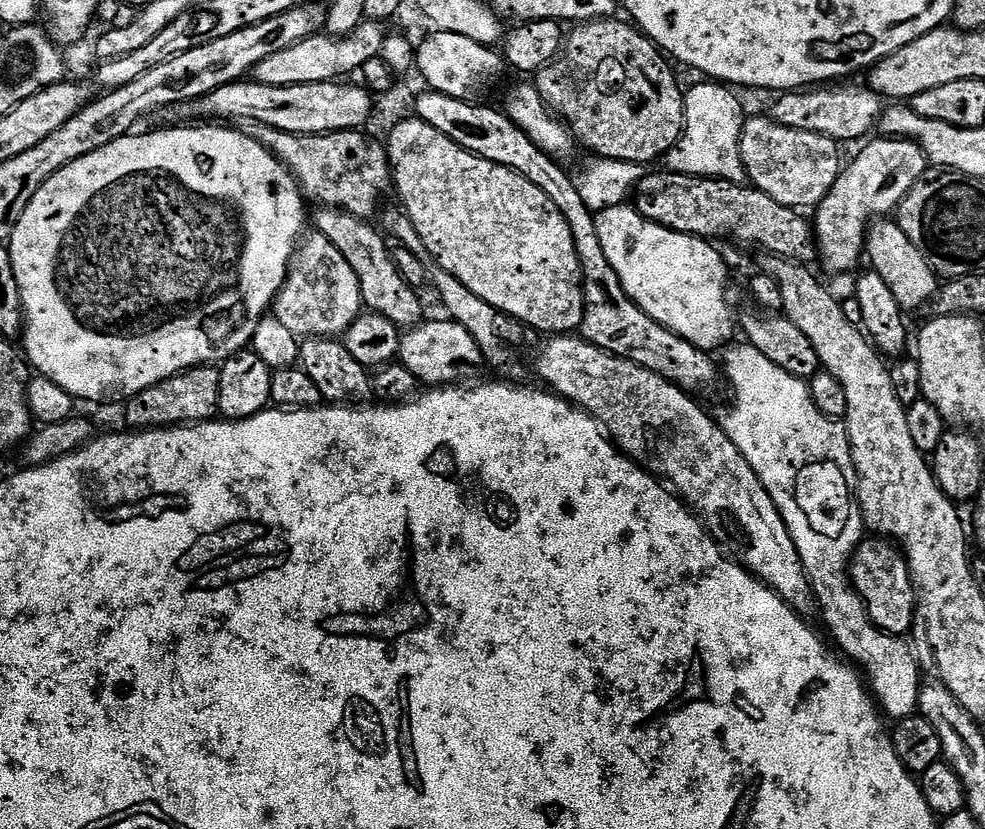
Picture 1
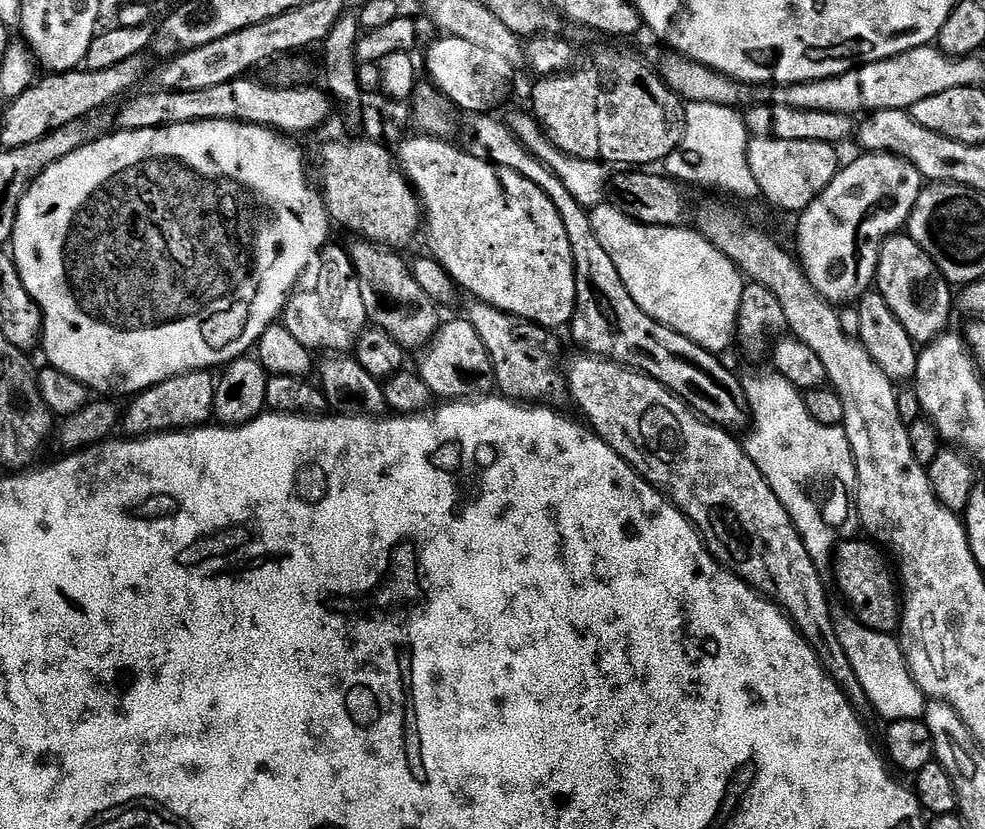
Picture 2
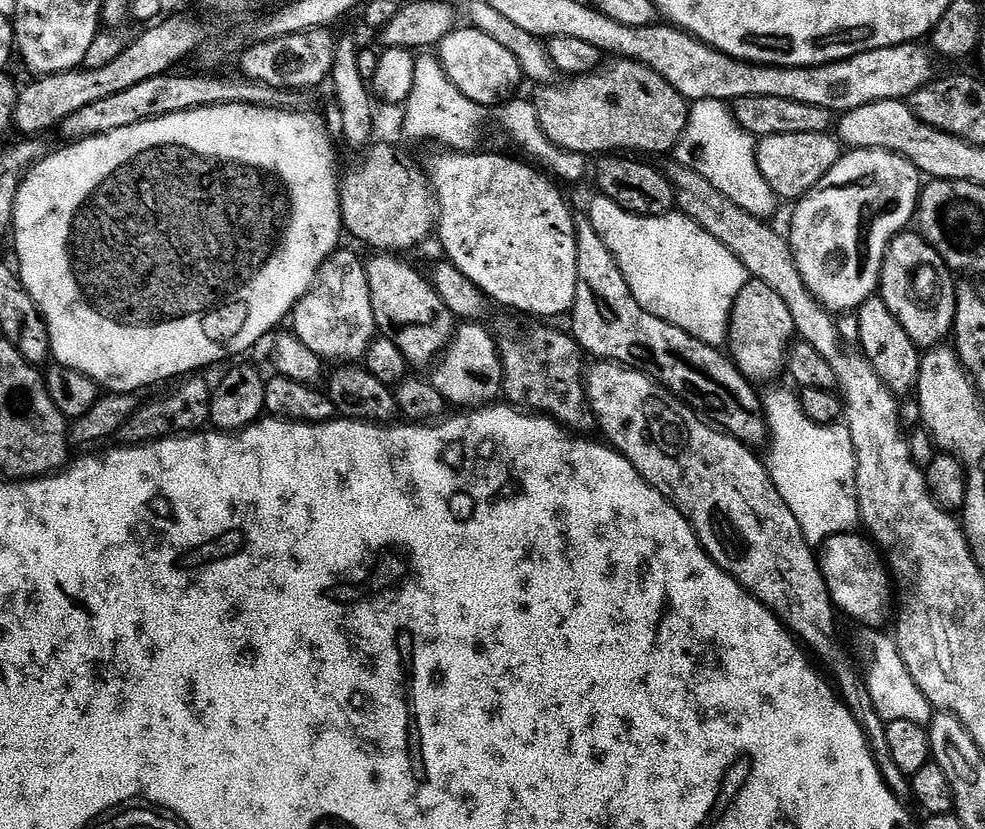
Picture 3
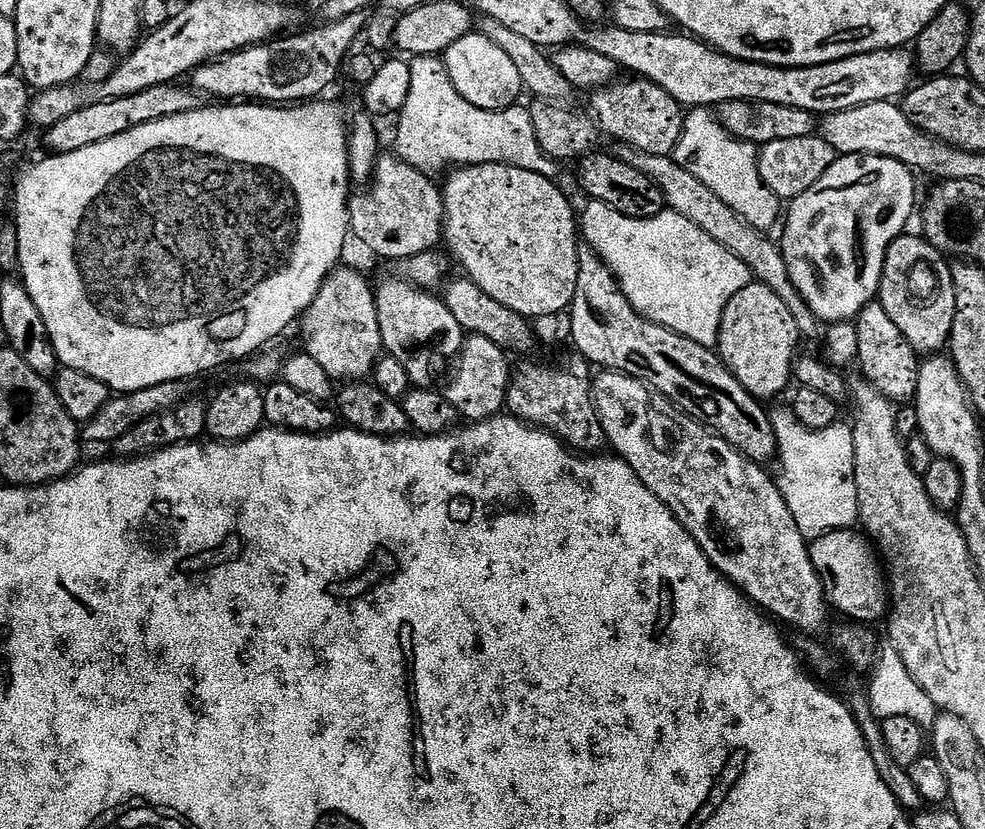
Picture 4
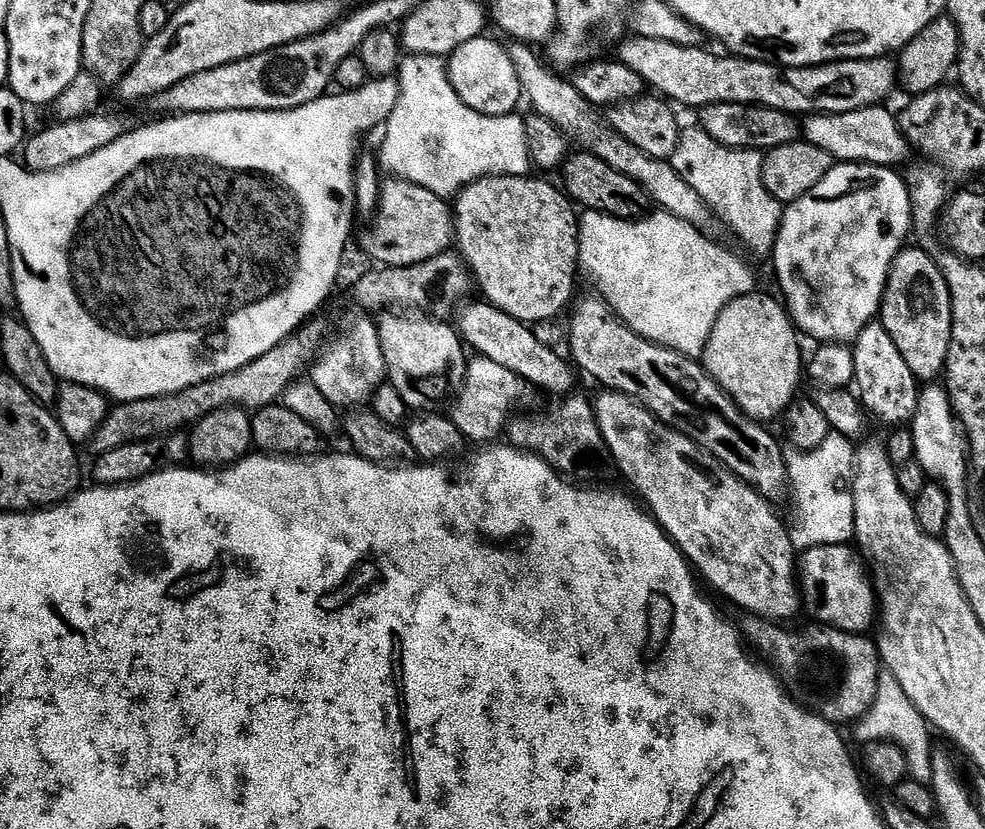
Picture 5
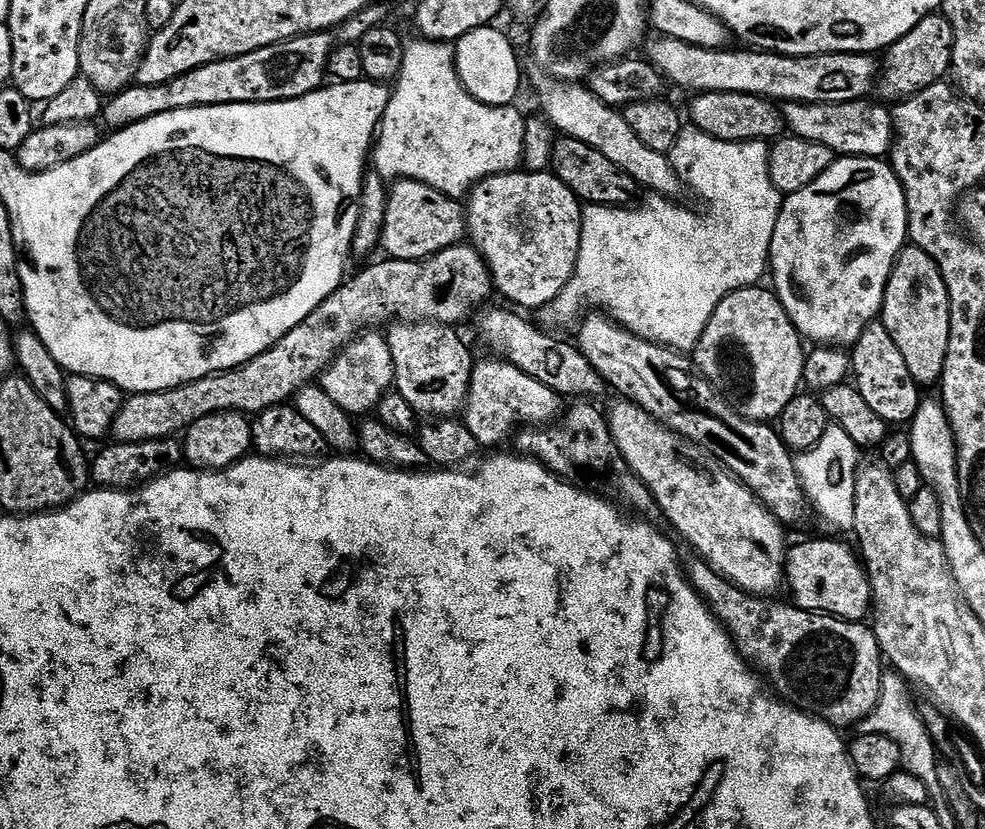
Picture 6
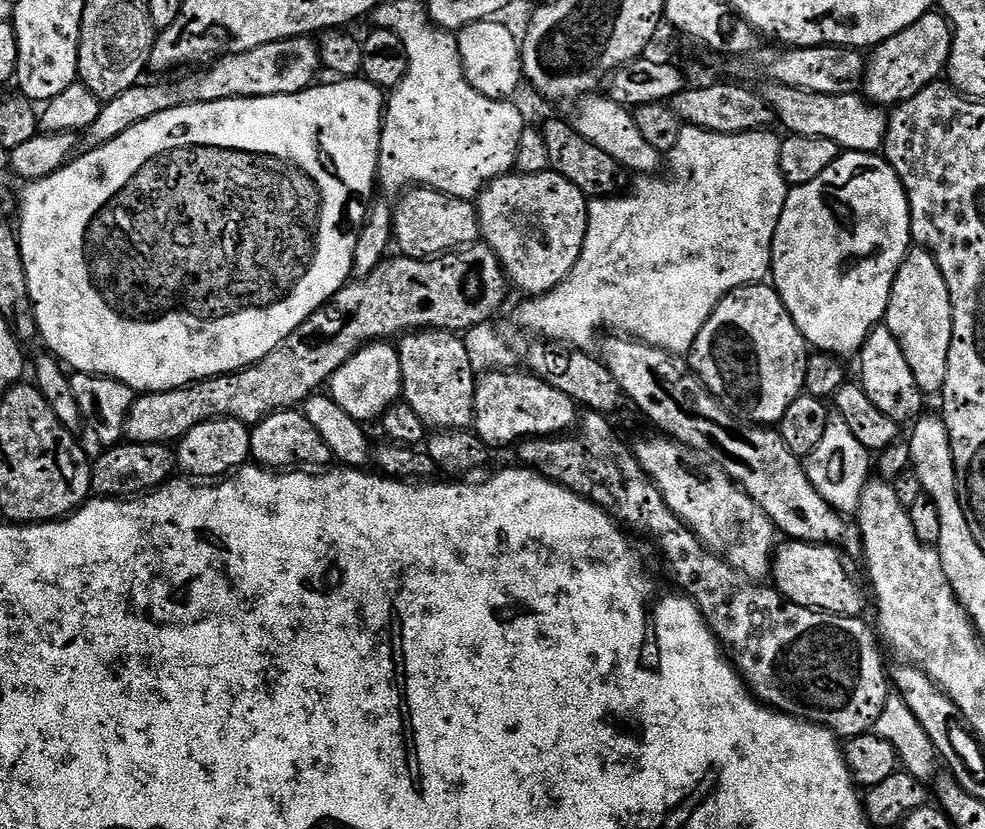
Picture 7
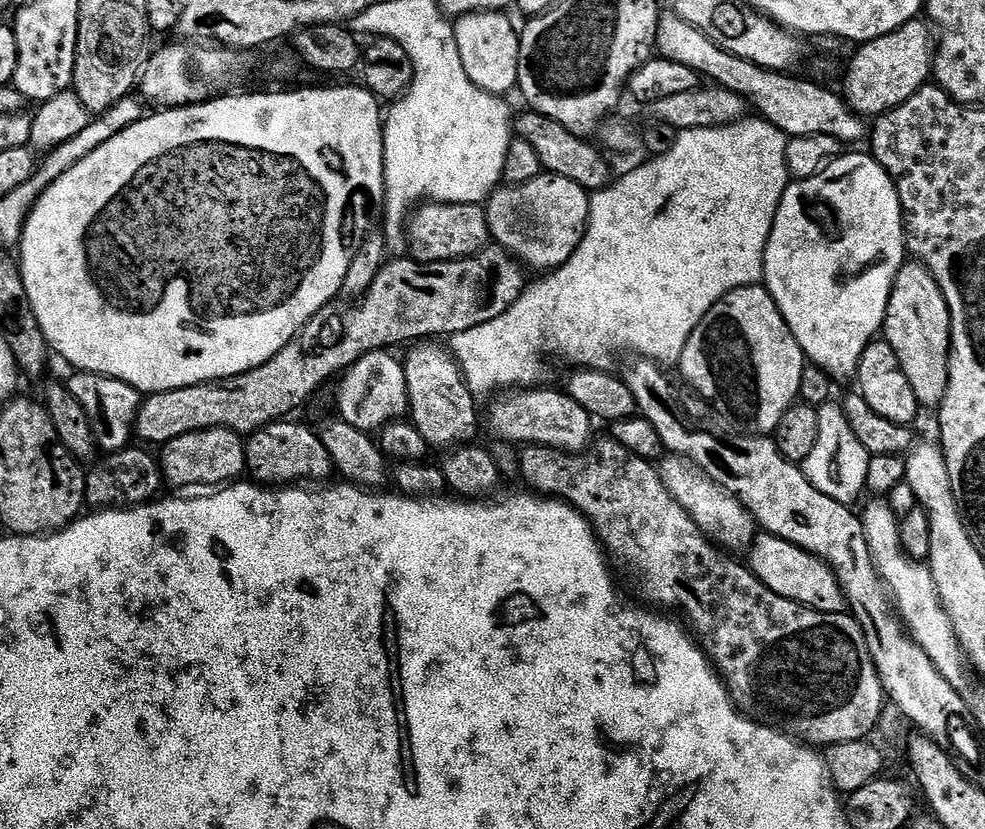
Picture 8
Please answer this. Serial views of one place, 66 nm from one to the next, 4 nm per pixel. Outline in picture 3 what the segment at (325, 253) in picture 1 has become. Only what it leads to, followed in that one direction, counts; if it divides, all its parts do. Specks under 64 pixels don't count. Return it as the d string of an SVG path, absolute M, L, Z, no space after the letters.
M337 250L329 256L306 295L292 309L290 328L306 349L319 356L324 362L356 362L365 354L372 344L378 329L374 322L374 310L370 306L370 290L368 279L364 273L364 264L352 252Z

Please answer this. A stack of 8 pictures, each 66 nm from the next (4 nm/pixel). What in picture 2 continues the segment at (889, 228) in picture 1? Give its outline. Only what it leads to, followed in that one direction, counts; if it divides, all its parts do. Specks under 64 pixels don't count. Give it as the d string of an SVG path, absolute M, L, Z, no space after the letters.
M893 234L881 244L874 288L886 298L886 304L894 310L894 318L906 326L906 334L910 334L917 345L931 344L947 329L944 327L952 316L952 308L954 312L953 285L911 236Z

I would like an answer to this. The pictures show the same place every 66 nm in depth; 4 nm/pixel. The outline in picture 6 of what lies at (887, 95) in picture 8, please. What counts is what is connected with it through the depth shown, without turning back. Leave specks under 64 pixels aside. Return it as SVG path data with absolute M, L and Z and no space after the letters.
M943 14L926 17L910 34L906 34L887 49L882 60L882 76L901 97L915 96L931 84L939 84L949 75L952 67L952 24Z

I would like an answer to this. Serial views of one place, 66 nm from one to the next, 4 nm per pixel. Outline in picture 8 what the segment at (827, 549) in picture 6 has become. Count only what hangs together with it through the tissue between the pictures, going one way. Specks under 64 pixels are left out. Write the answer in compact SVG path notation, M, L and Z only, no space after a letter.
M760 534L757 535L756 543L750 549L750 555L752 555L752 561L750 561L752 573L767 588L774 590L774 594L804 604L808 608L819 608L822 612L845 611L846 601L840 579L812 552L794 546L777 536Z

